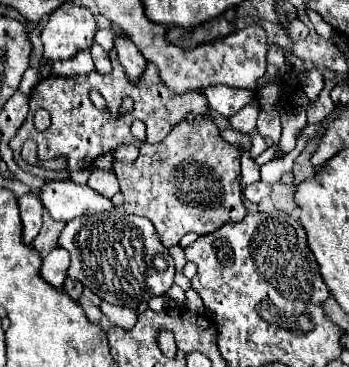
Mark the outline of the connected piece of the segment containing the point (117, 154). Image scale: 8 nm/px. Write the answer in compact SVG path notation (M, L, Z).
M122 145L112 152L115 160L133 162L139 156L139 148L134 145Z

